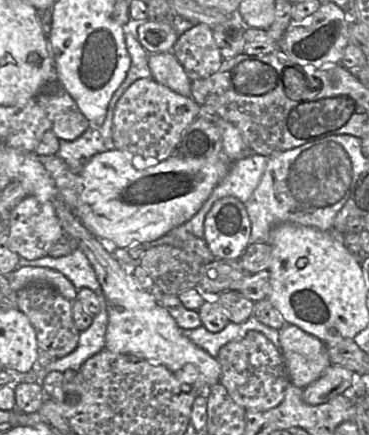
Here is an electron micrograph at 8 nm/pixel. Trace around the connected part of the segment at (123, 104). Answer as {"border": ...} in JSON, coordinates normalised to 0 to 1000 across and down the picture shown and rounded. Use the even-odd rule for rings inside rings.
{"border":[[[374,182],[317,232],[306,267],[312,343],[431,372],[463,361],[496,303],[537,269],[542,241],[515,221],[488,218],[412,182]]]}

